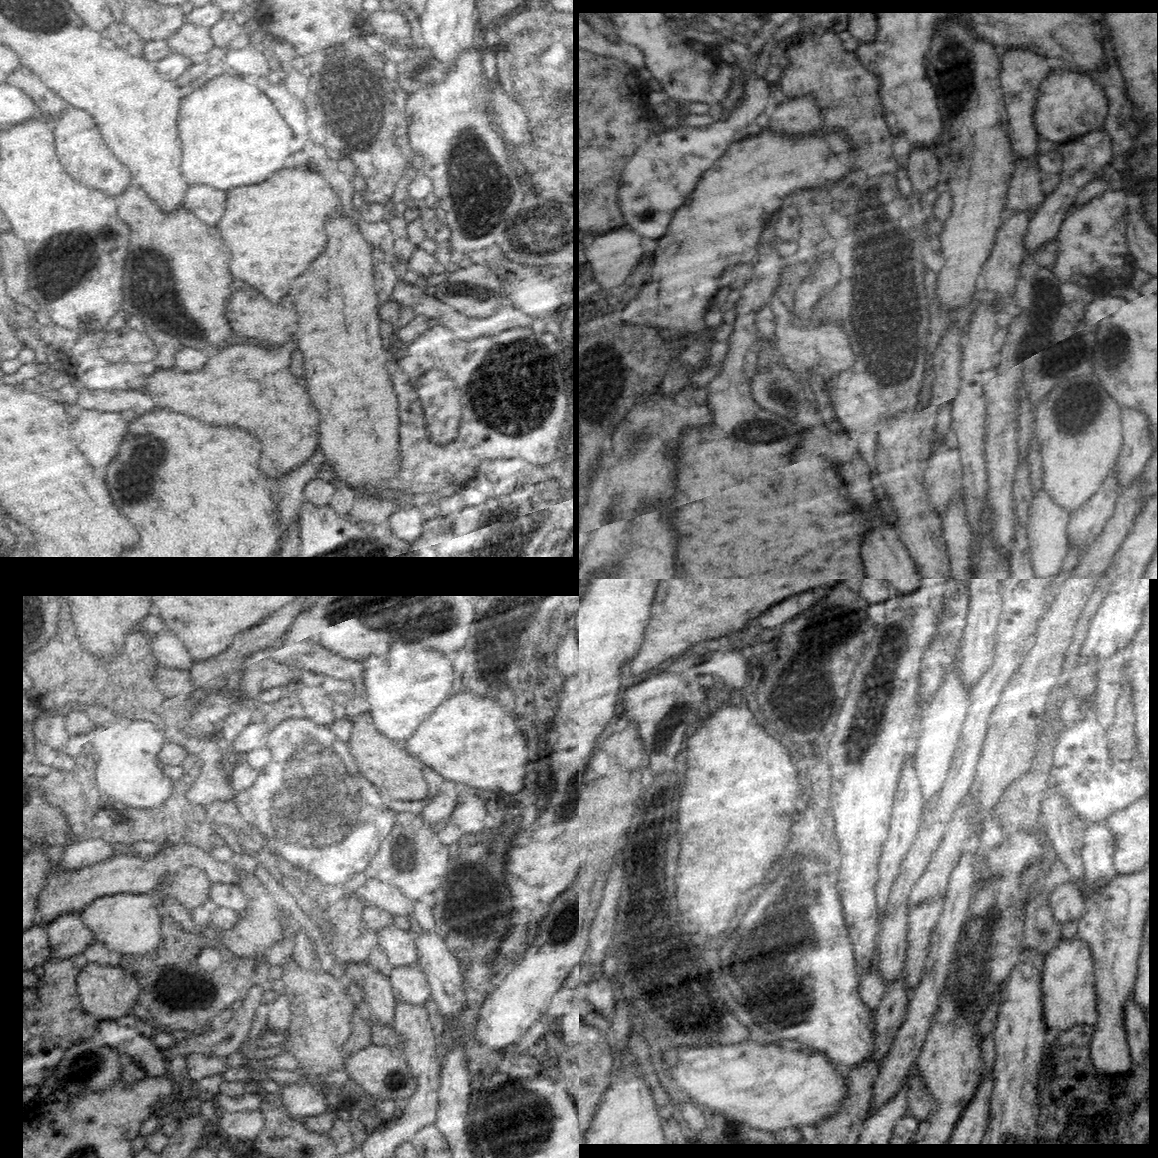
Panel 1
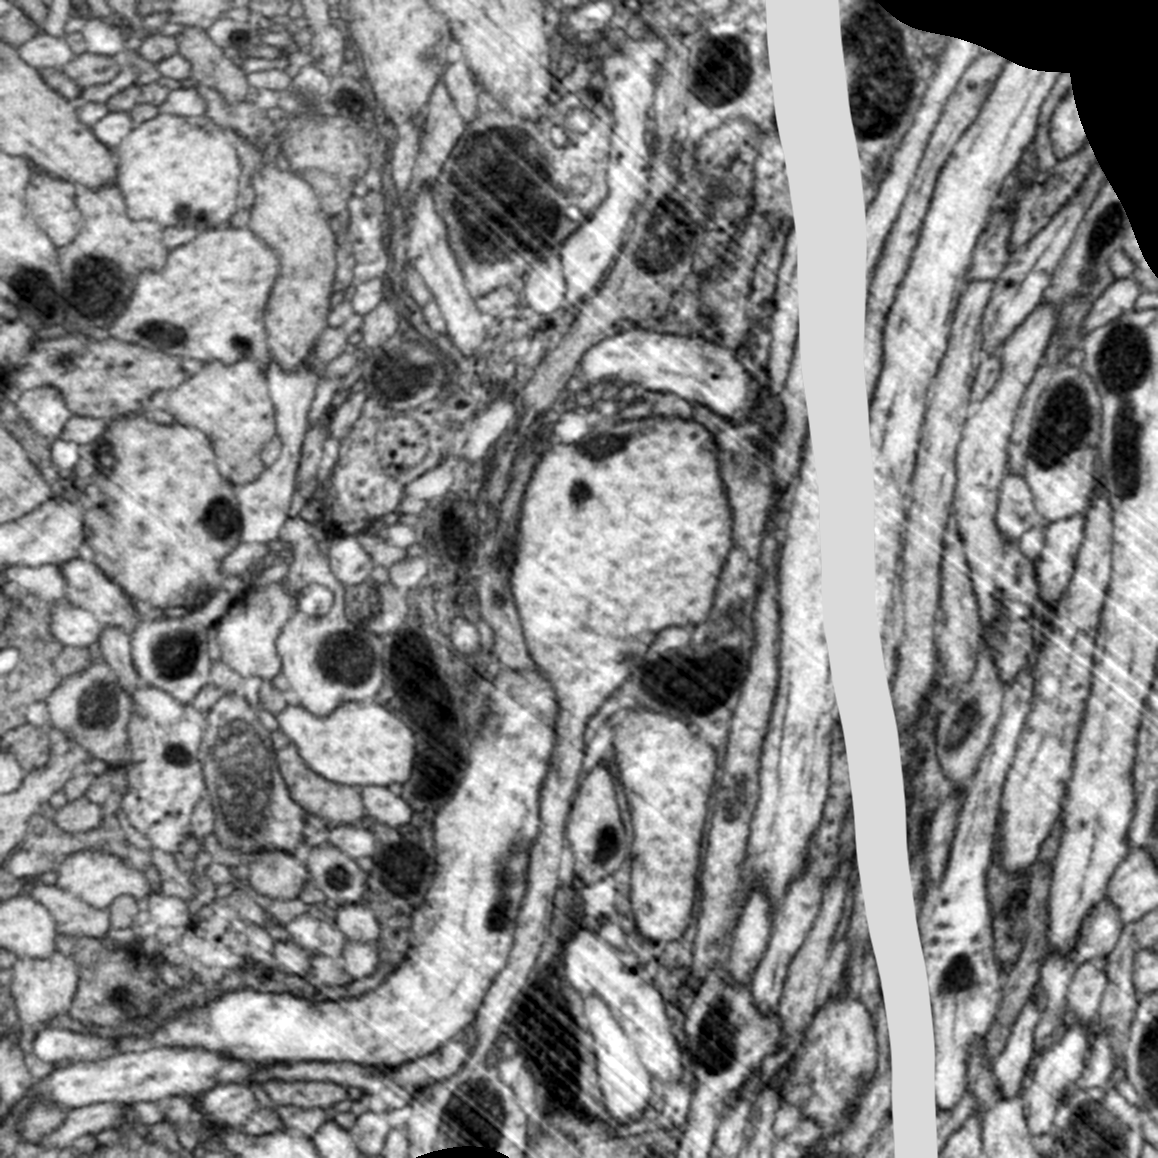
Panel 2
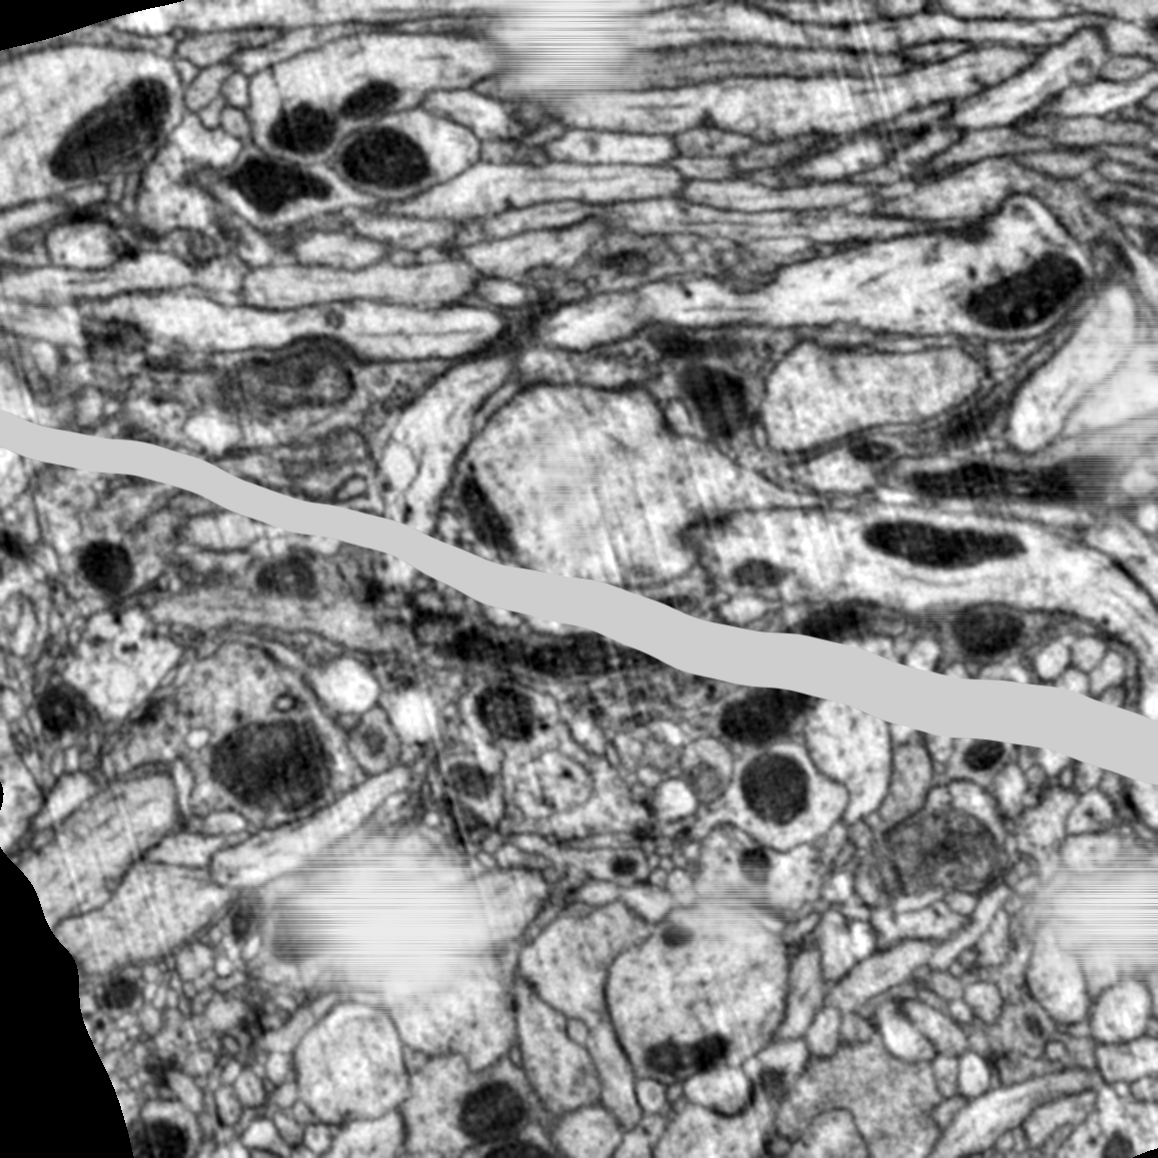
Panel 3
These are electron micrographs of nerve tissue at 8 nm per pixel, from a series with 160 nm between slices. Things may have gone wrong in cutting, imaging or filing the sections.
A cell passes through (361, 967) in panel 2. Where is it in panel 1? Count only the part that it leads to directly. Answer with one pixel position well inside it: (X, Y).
(411, 984)

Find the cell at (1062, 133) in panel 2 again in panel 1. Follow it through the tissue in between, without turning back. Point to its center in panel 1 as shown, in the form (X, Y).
(1070, 104)

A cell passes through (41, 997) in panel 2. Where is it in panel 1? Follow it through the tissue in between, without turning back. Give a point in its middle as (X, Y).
(108, 993)

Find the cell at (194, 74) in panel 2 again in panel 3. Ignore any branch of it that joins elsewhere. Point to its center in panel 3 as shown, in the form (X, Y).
(283, 1038)

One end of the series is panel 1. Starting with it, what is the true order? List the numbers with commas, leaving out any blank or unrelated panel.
1, 3, 2

